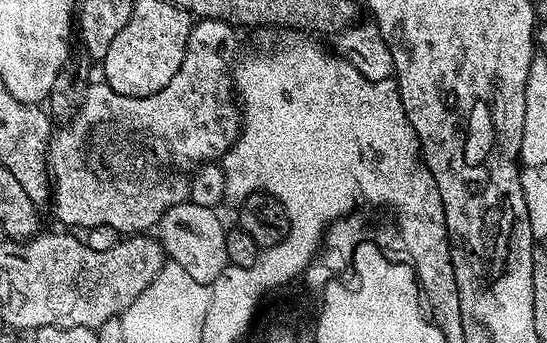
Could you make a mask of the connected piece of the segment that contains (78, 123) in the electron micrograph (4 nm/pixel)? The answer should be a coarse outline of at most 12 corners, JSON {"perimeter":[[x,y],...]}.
{"perimeter":[[198,19],[147,98],[90,83],[49,140],[69,230],[156,229],[243,112],[234,25]]}

